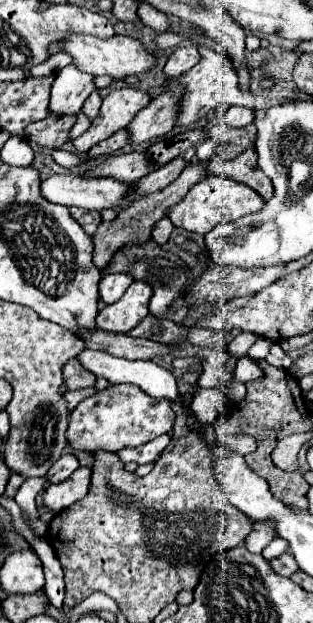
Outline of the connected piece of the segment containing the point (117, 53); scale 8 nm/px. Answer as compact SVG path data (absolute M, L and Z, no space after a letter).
M69 34L69 36L59 40L59 50L69 54L73 64L81 72L87 72L91 76L107 74L115 80L123 80L127 76L141 74L155 64L155 58L151 54L147 54L143 44L139 40L129 38L129 36L113 36L109 40L101 40L101 38L95 38L95 36L89 36L89 34Z

